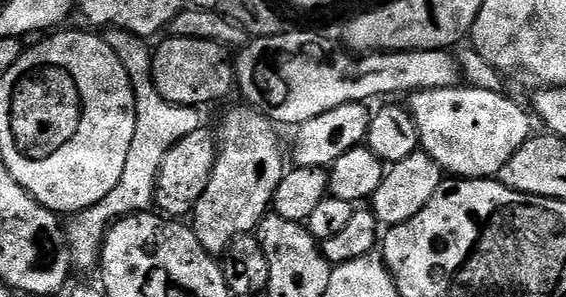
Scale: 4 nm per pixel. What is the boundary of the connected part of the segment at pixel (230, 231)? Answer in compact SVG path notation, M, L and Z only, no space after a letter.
M241 104L235 110L230 110L222 118L222 138L220 134L220 145L218 146L218 159L216 164L212 168L212 176L208 180L208 188L204 188L204 196L200 196L200 200L196 200L194 209L192 211L192 229L196 232L197 239L200 240L200 244L204 245L204 248L208 253L215 256L223 255L230 246L232 240L238 238L244 234L254 234L258 229L258 225L262 223L263 218L266 217L268 211L271 209L274 193L276 188L280 184L282 175L284 173L284 165L282 166L282 146L278 143L279 131L276 129L275 123L271 122L261 110L255 110L253 106L249 104Z

